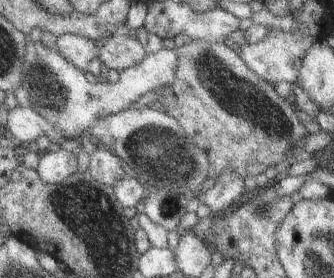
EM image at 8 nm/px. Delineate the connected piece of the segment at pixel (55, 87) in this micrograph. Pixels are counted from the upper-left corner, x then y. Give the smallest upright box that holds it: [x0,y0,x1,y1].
[19,40,177,139]

